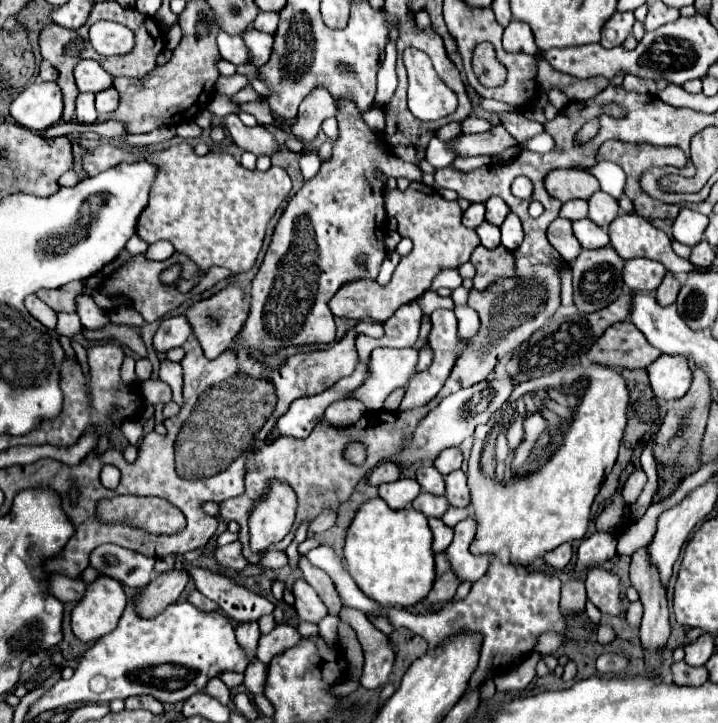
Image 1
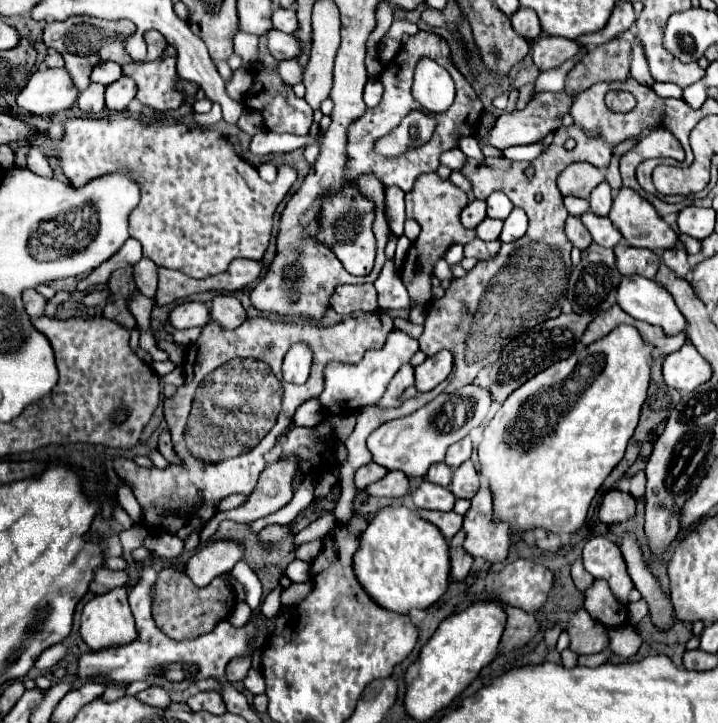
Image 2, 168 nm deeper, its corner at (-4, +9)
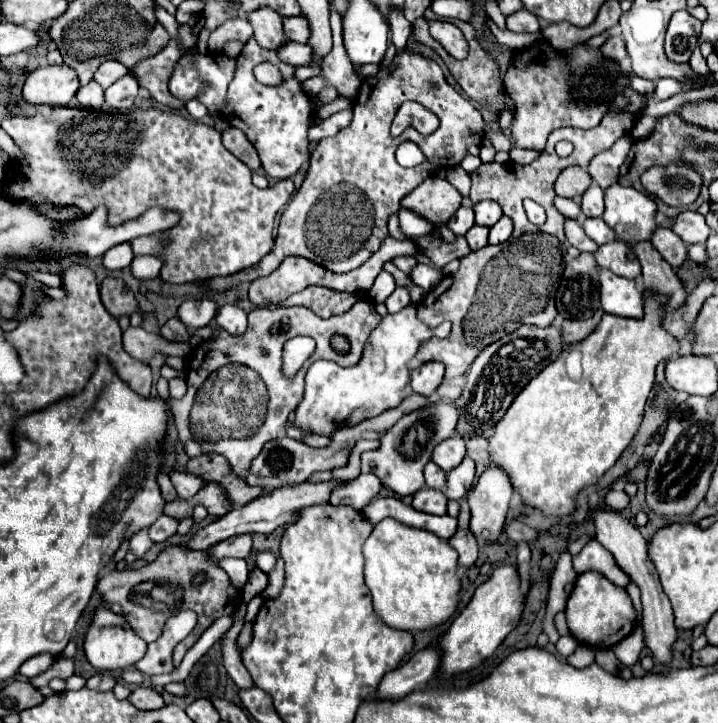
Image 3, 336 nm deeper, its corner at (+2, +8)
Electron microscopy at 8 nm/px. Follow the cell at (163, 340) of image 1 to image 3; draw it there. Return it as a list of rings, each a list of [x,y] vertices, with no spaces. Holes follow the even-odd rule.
[[[209,298],[205,300],[187,300],[179,308],[179,320],[189,328],[207,326],[217,314],[217,304]]]

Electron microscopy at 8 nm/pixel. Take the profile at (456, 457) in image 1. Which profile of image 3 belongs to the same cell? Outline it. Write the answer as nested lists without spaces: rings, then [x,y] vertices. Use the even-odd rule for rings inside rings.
[[[455,434],[455,436],[443,440],[439,446],[435,446],[431,460],[441,470],[449,472],[463,460],[463,456],[465,456],[465,440],[459,434]]]

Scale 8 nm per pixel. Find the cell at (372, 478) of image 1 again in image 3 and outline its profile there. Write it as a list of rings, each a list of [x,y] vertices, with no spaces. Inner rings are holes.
[[[331,480],[331,482],[319,482],[319,484],[313,484],[313,482],[303,482],[303,484],[297,484],[297,486],[281,486],[277,488],[275,492],[265,492],[263,496],[251,500],[249,504],[245,506],[235,506],[231,512],[227,512],[225,516],[221,516],[219,520],[207,524],[205,528],[201,528],[199,532],[195,532],[193,538],[189,538],[187,542],[183,542],[181,546],[183,548],[189,548],[189,550],[207,550],[211,548],[213,544],[221,542],[221,540],[227,540],[231,536],[237,536],[237,534],[255,534],[255,532],[261,532],[261,534],[269,534],[273,532],[275,528],[279,526],[285,526],[285,524],[291,524],[291,520],[297,518],[297,512],[305,506],[311,506],[311,504],[327,504],[329,502],[329,494],[331,490],[337,486],[339,482],[337,480]]]

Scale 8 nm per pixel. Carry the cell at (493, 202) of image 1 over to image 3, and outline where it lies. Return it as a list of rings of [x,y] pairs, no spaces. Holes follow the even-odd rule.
[[[483,200],[483,202],[475,204],[473,212],[475,212],[475,224],[487,226],[487,228],[491,228],[503,216],[499,204],[491,202],[491,200]]]

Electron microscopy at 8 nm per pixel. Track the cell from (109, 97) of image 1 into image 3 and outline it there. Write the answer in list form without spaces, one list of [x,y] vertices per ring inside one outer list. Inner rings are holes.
[[[127,74],[105,90],[105,102],[115,110],[129,110],[133,108],[137,92],[139,92],[137,80],[131,74]]]

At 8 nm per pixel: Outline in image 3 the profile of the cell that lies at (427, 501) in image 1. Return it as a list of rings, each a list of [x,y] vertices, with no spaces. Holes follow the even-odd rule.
[[[423,488],[413,496],[413,508],[427,514],[447,514],[447,498],[439,490]]]

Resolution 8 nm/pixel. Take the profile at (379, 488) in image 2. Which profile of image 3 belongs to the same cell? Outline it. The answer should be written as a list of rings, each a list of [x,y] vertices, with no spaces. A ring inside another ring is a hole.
[[[359,474],[355,480],[349,482],[339,482],[339,488],[331,490],[329,502],[331,504],[349,504],[353,508],[363,510],[381,490],[381,482],[377,476],[371,474]]]

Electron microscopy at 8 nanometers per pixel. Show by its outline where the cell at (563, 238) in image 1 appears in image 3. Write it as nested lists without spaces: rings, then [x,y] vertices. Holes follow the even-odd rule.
[[[565,220],[565,236],[567,236],[569,244],[575,246],[577,250],[581,250],[581,252],[591,252],[593,254],[599,248],[591,238],[585,236],[579,220]]]

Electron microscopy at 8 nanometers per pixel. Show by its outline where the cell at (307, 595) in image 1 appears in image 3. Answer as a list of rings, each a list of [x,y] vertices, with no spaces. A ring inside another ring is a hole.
[[[259,552],[255,562],[257,562],[257,568],[261,568],[261,570],[267,574],[267,572],[271,572],[273,566],[275,566],[275,554],[273,554],[273,552]]]

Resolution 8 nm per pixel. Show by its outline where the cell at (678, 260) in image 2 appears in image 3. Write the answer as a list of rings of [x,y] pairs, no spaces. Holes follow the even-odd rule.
[[[657,226],[655,232],[651,234],[651,242],[659,250],[659,254],[671,264],[673,270],[677,270],[685,262],[685,258],[687,258],[685,242],[671,228]]]

